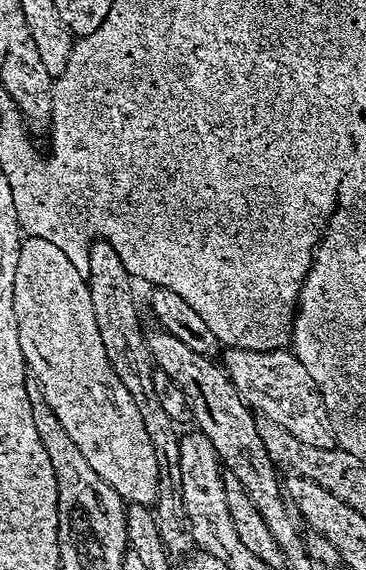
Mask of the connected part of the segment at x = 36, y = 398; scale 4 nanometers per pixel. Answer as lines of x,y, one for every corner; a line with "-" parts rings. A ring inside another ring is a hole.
28,379
25,384
25,390
29,394
29,406
33,410
33,426
37,426
37,435
41,437
41,446
45,446
45,454
49,454
49,462
53,466
53,478
57,478
57,514
59,515
59,524
67,526
65,512
67,508
73,508
77,500
83,500
83,492
95,492
95,488
101,488
101,506
109,506
109,512
125,511
125,501
118,496
117,490
109,486
108,482
102,480
97,471
85,462
84,455
74,445
73,439
61,426
57,414
50,408
49,402
43,397
43,392
35,379

